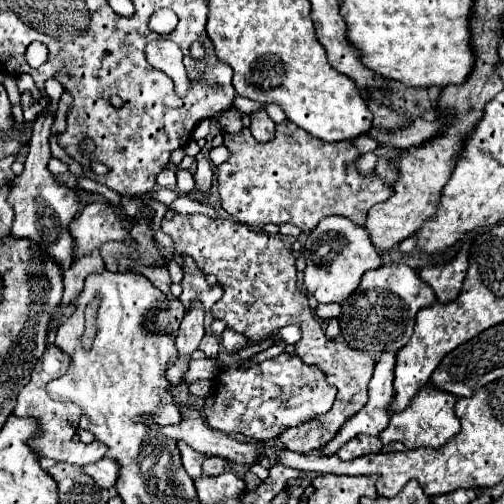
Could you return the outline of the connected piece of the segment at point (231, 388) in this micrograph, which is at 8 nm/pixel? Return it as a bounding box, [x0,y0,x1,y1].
[205,352,337,442]

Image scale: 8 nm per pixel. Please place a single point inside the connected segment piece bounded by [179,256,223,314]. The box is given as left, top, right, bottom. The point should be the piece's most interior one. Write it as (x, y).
(195, 287)

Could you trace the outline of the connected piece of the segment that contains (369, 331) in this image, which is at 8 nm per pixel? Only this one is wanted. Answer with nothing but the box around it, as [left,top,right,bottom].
[339,264,437,354]

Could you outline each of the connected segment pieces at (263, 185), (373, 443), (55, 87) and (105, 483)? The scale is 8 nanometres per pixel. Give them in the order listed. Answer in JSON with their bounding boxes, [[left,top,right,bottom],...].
[[215,120,393,232],[337,436,407,460],[44,79,64,115],[85,458,119,488]]

